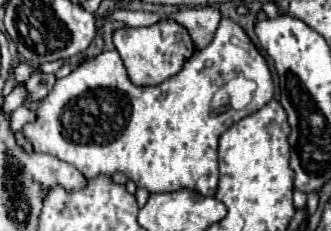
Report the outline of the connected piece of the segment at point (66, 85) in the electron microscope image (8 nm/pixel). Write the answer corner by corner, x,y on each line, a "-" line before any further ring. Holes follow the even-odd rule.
222,18
212,42
196,50
182,66
182,70
158,86
136,86
128,78
122,58
116,50
100,52
94,58
84,60
68,76
60,78
52,92
36,108
36,122
24,126
24,136
32,142
36,152
52,154
68,164
74,164
84,178
96,178
100,174
112,176
116,172
126,174
138,188
148,192
176,192
188,188
202,196
214,196
218,188
218,138
234,122
260,110
272,98
272,74
266,60
256,50
254,42
246,32
230,18
-
246,66
252,66
252,80
258,84
252,94
252,102
244,110
212,110
210,102
216,90
220,90
228,80
238,76

